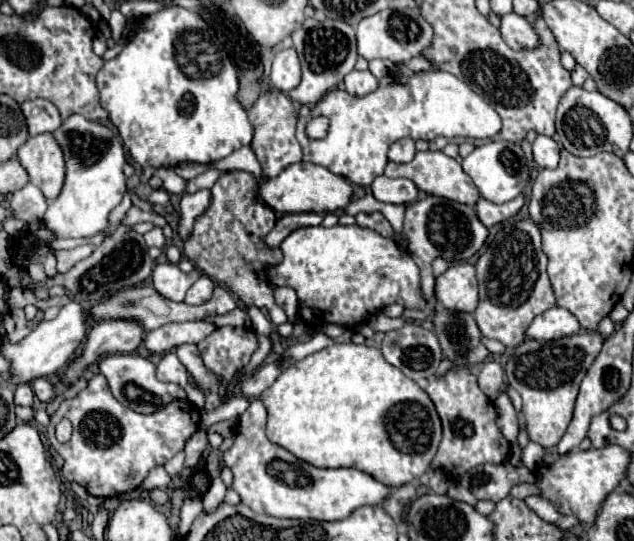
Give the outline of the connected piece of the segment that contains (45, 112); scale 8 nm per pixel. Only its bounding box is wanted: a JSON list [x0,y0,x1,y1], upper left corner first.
[21,98,61,136]

